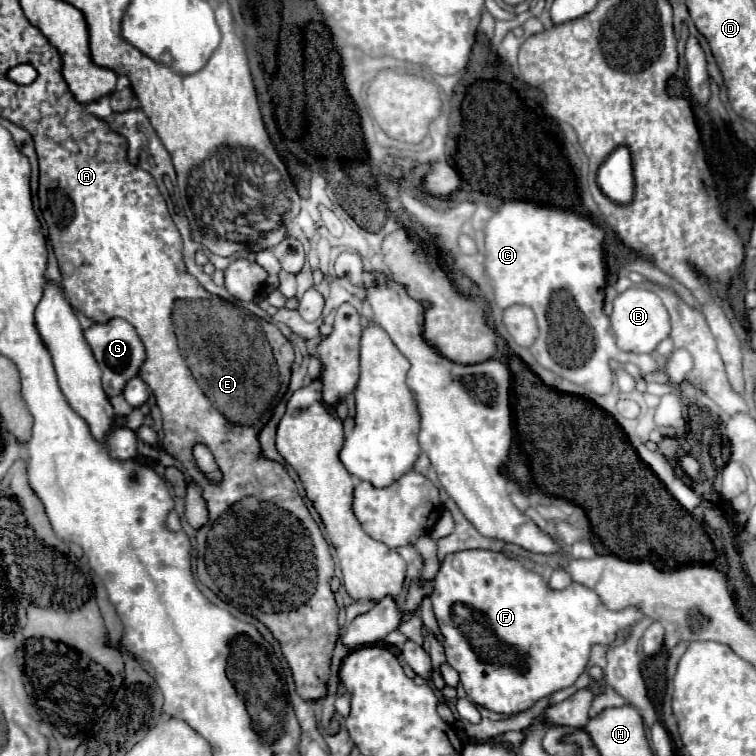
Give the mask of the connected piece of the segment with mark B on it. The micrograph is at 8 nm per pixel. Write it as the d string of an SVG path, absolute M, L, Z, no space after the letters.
M631 287L623 293L619 293L613 301L613 313L611 313L611 325L617 337L617 345L623 351L629 353L653 353L653 349L669 337L671 333L671 321L669 313L661 299L645 289L645 287Z

